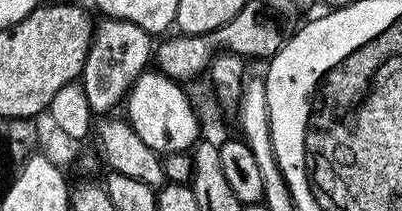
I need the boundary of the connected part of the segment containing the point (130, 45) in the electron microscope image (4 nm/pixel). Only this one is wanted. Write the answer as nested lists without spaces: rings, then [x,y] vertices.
[[[102,17],[93,31],[93,43],[89,45],[87,60],[81,69],[79,84],[87,96],[87,104],[94,115],[101,116],[126,101],[135,79],[150,65],[154,57],[154,39],[139,24],[127,20]]]

